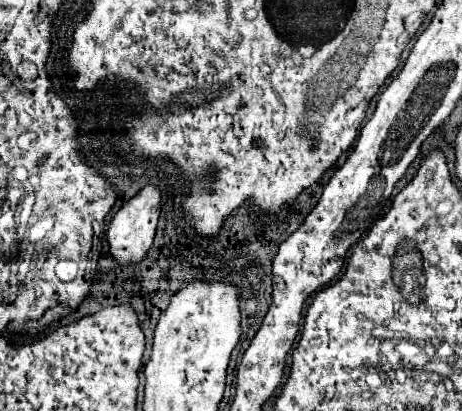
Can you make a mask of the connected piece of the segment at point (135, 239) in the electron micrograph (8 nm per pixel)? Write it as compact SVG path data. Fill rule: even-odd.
M153 184L141 188L133 198L129 198L117 210L117 214L113 216L113 220L109 224L107 240L109 240L109 246L111 246L111 254L119 264L139 262L147 254L147 250L153 244L159 214L161 214L161 190L157 186L153 186Z

